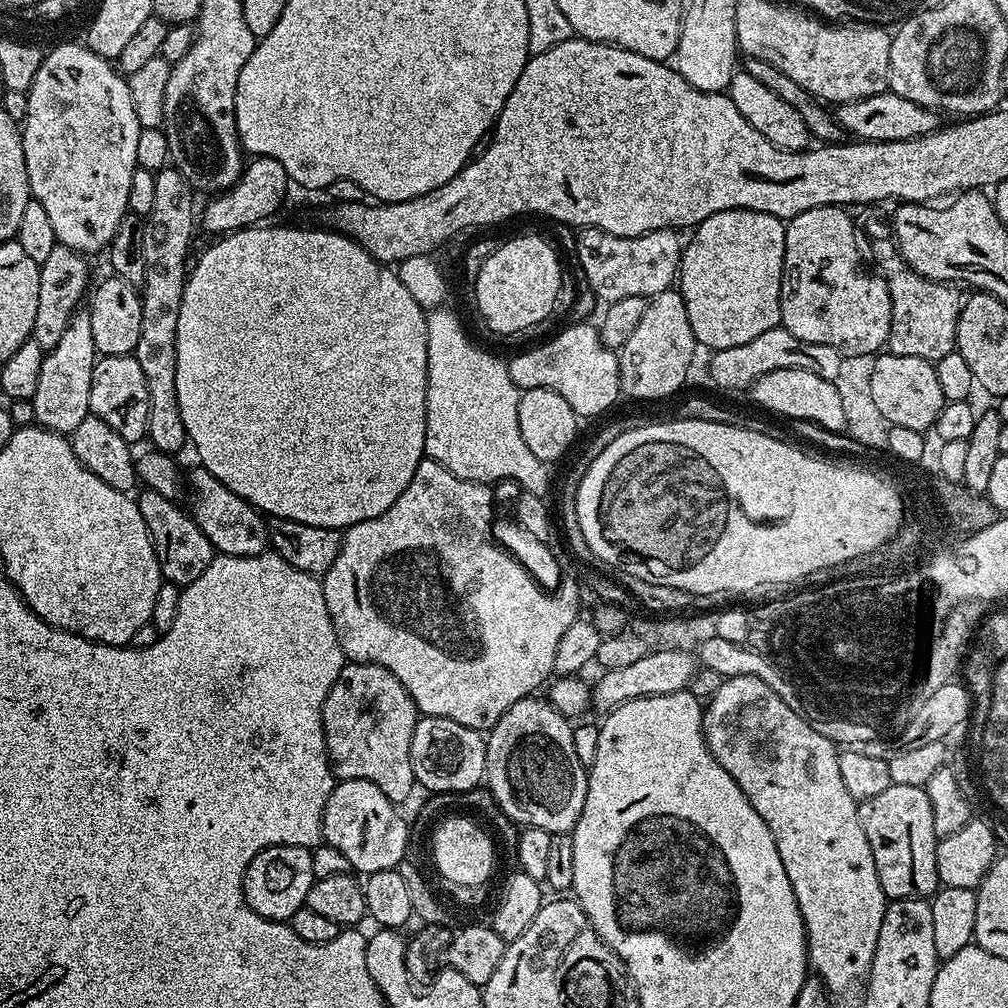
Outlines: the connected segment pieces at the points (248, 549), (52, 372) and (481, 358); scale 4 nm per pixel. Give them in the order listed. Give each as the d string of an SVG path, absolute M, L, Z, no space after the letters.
M196 466L196 469L186 476L186 480L187 483L188 480L192 483L190 515L196 520L202 534L210 538L217 553L225 556L265 555L269 547L268 527L265 517L257 509L226 486L222 486L222 482L218 482L218 478L214 478L214 474L207 472L203 466Z
M78 310L70 318L62 338L44 353L42 370L38 373L38 390L34 390L32 402L35 423L52 432L71 434L78 430L82 418L90 415L90 378L96 365L98 353L94 346L94 334L90 331L90 314Z
M448 306L433 308L428 318L428 389L426 390L426 434L424 435L424 455L438 462L450 474L476 484L488 484L499 476L517 480L532 496L544 496L548 492L548 468L543 460L534 458L530 446L522 438L518 426L518 402L521 389L510 378L507 363L491 356L484 348L479 348L464 333L460 320Z

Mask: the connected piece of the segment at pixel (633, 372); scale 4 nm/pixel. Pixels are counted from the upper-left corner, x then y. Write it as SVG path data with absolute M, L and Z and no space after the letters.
M675 287L659 292L648 300L642 322L634 326L634 334L630 334L618 350L621 393L636 400L664 400L674 395L683 386L696 351L698 345L694 330L690 330L690 318L682 294Z

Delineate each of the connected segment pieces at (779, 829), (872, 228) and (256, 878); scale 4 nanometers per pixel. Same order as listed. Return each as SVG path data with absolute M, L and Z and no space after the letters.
M730 676L719 683L708 708L703 709L707 751L719 762L720 768L734 778L744 799L758 810L778 846L782 866L786 866L786 878L790 878L790 886L794 886L794 898L804 919L811 971L823 980L833 997L844 995L850 1000L855 996L857 999L872 971L886 897L878 882L870 842L866 842L866 830L862 830L858 801L850 798L842 782L837 745L814 730L800 713L790 710L788 703L757 676Z
M868 216L864 220L864 228L873 236L872 260L877 264L879 275L883 276L890 290L890 306L892 317L890 318L890 334L886 345L887 351L893 356L913 356L923 360L938 361L946 358L946 354L956 351L956 331L958 330L958 318L960 311L964 309L965 297L960 296L961 289L943 280L928 280L922 274L918 274L905 260L900 257L893 239L891 223L880 216Z
M285 844L270 846L262 849L250 862L244 875L244 897L262 918L288 922L299 908L305 907L304 899L315 879L309 849Z

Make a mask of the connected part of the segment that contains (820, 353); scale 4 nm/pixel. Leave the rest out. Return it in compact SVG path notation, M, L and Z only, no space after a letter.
M783 326L766 330L751 342L742 342L742 346L717 348L709 356L712 357L708 360L708 372L718 387L744 389L776 368L810 370L810 374L818 374L818 378L833 381L838 378L838 368L844 358L839 348L802 342L802 338L794 338L794 334L790 334Z

